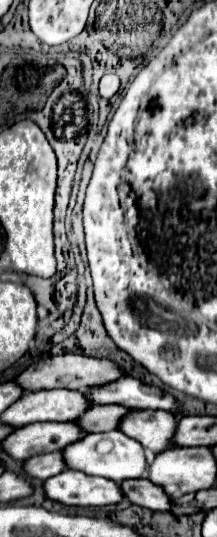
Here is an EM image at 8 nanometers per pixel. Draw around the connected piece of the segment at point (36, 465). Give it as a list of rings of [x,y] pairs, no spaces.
[[[50,452],[50,454],[34,456],[34,458],[30,458],[26,462],[24,470],[32,478],[42,478],[42,480],[52,478],[52,476],[56,476],[56,474],[60,474],[60,472],[66,470],[64,456],[62,456],[62,452]]]

